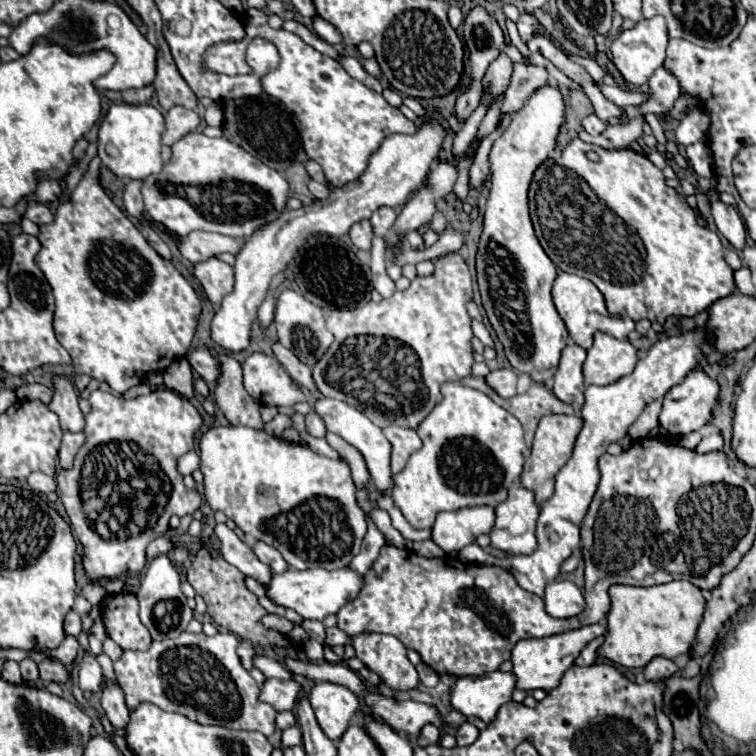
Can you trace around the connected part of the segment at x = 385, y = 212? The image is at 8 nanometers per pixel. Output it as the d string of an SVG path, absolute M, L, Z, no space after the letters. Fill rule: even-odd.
M381 206L373 216L371 216L371 226L373 226L373 234L385 238L385 232L389 232L389 228L393 226L397 214L393 208L389 206Z

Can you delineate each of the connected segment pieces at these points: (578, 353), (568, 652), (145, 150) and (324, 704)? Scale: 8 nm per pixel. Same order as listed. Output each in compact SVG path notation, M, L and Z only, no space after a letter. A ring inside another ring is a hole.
M569 342L563 350L559 368L555 372L555 382L553 382L553 394L567 404L573 404L575 408L583 406L583 374L581 366L585 362L585 350L573 342Z
M589 624L589 626L581 626L577 630L569 630L569 632L561 632L561 634L553 634L553 636L545 636L545 638L527 638L527 640L519 640L513 648L513 674L517 676L517 688L521 690L553 690L557 688L557 684L561 682L561 676L565 674L565 670L569 666L573 666L575 658L579 656L579 652L597 636L605 634L607 628L603 624Z
M113 104L99 126L101 162L117 176L145 180L161 172L161 134L165 132L163 114L151 104Z
M317 682L309 694L321 730L335 742L347 730L351 718L359 712L361 702L347 686Z

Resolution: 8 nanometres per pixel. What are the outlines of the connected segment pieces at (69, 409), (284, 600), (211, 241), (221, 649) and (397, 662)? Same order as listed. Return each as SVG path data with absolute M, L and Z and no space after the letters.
M53 374L51 382L53 382L53 398L47 404L47 408L59 416L63 430L81 432L85 422L83 422L83 412L79 410L77 404L79 396L75 392L75 386L71 384L69 378L61 374Z
M289 568L283 574L273 574L271 584L267 588L269 598L285 608L295 610L303 618L309 620L323 620L327 614L337 614L341 606L345 606L349 600L357 598L357 592L361 592L363 574L353 568L339 568L339 570L323 570L323 568L309 568L309 570L295 570Z
M191 232L187 238L179 240L181 254L193 264L209 260L211 256L219 256L223 252L237 254L241 248L243 248L243 240L235 240L211 232Z
M181 632L173 640L153 640L143 652L125 650L115 662L119 688L125 692L129 712L141 702L157 704L161 710L177 712L199 724L217 724L233 730L259 730L265 736L275 732L273 706L259 700L261 688L241 666L237 656L239 640L231 632L219 632L209 638L205 634Z
M359 634L353 638L353 648L357 652L357 658L375 674L381 676L381 680L393 688L393 690L413 690L419 684L419 676L415 666L407 658L407 648L391 634Z

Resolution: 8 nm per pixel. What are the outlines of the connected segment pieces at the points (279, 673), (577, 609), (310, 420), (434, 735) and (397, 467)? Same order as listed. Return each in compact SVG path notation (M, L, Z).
M259 654L257 658L255 658L255 664L257 664L257 668L265 674L265 676L273 676L273 678L291 678L291 674L279 664L279 662L275 662L275 660L271 660L269 656L265 656L265 654Z
M555 580L545 588L545 608L553 618L571 618L585 610L581 588L569 580Z
M311 412L311 414L307 414L307 416L305 416L305 424L307 424L307 430L309 430L309 434L311 434L311 436L325 438L325 434L327 434L325 424L323 424L323 420L321 420L315 412Z
M425 724L425 728L421 728L419 736L417 736L417 744L419 746L429 746L429 744L437 744L441 738L441 730L433 728L433 724Z
M387 426L387 428L383 428L383 434L387 436L387 440L393 446L391 470L393 470L393 474L399 474L405 468L409 456L421 448L421 438L417 436L415 430L399 428L399 426Z

